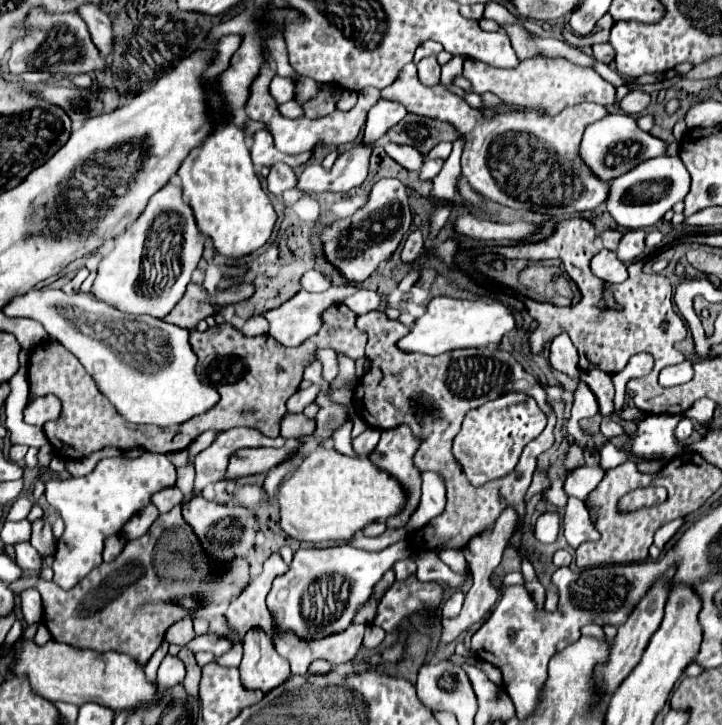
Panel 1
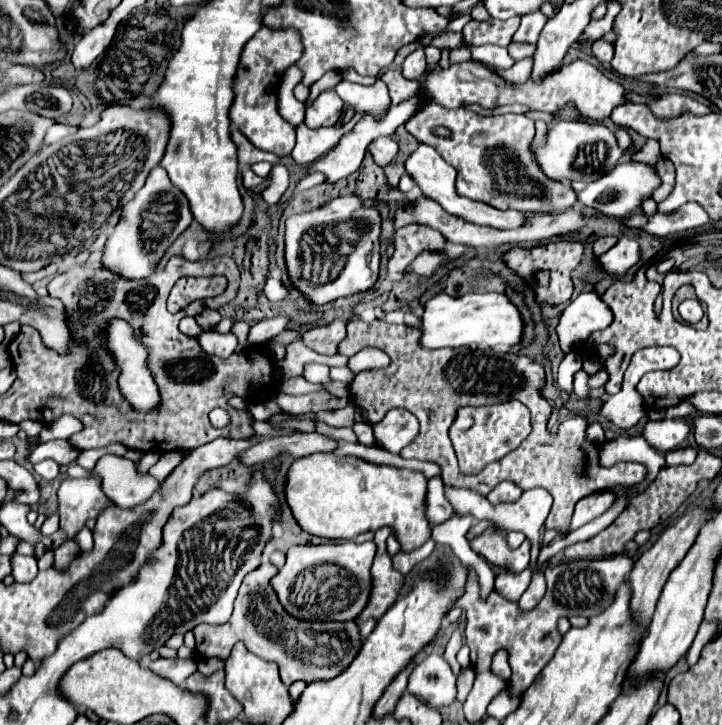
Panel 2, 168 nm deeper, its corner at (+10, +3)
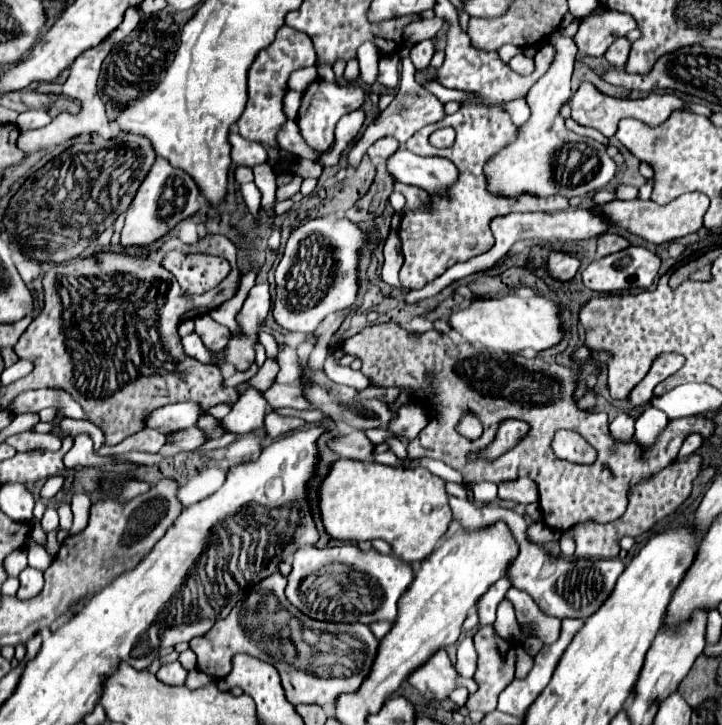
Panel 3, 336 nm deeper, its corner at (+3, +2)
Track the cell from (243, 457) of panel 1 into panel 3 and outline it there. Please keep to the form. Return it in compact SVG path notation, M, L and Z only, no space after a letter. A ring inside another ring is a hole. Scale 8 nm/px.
M353 431L349 435L339 435L329 441L329 447L335 453L339 453L339 457L343 459L359 459L359 461L371 459L373 449L375 449L375 445L369 441L365 431Z

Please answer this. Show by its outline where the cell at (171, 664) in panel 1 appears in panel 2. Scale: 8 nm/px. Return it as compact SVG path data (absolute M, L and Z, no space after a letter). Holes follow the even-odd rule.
M158 658L148 666L158 676L182 686L184 680L196 670L196 660L180 660L180 658Z

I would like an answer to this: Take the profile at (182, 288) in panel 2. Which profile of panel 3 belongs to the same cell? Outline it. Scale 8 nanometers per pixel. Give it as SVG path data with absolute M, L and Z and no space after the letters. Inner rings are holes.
M169 251L161 267L171 271L187 295L199 295L217 287L229 275L229 263L213 255L185 255Z

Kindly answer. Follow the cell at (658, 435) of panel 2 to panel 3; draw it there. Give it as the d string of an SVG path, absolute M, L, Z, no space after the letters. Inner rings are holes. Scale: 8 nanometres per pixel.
M697 433L689 435L689 437L685 439L681 451L679 451L679 459L687 459L687 457L693 455L701 445L703 445L703 437L701 437L701 435L697 435Z

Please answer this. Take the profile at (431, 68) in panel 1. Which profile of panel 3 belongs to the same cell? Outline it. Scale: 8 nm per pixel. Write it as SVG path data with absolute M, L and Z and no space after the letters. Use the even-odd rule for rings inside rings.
M421 41L421 43L415 43L411 47L411 53L409 53L413 65L417 69L425 69L433 57L433 41Z

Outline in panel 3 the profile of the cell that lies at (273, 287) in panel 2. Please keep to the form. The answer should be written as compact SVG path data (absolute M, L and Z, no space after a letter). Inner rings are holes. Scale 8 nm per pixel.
M255 285L241 311L237 313L239 333L233 333L225 347L225 361L235 367L235 371L249 371L249 367L255 361L255 345L259 341L261 323L267 317L271 309L271 297L269 297L269 285Z

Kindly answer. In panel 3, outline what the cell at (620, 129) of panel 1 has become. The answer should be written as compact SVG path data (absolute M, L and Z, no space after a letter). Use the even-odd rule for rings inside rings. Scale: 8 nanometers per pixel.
M555 31L549 37L549 43L557 49L557 53L549 71L531 87L525 97L531 109L529 121L517 129L515 141L505 145L495 157L485 163L487 189L493 195L507 199L515 199L521 193L533 197L583 197L597 193L615 177L617 165L607 155L607 147L569 131L565 127L565 119L559 113L559 103L567 103L567 99L571 97L571 73L577 45L571 37L563 37L561 31Z

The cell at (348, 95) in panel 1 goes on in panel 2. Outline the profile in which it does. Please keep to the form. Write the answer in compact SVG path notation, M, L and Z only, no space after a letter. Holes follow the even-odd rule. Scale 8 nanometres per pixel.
M334 90L322 92L312 106L306 110L306 124L310 128L320 128L320 126L334 126L344 112L344 102L338 98Z

